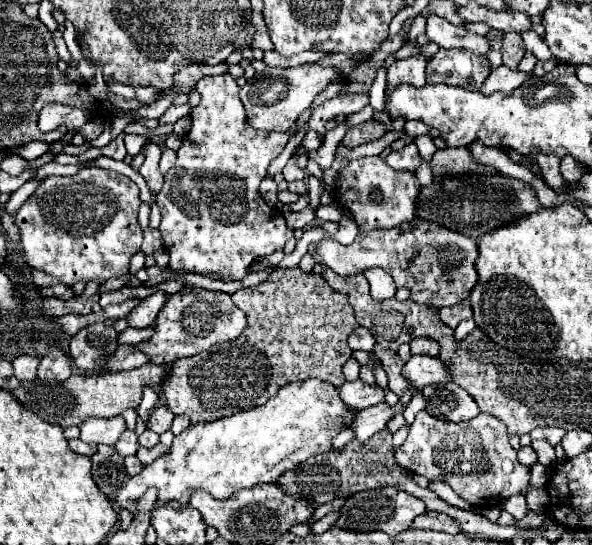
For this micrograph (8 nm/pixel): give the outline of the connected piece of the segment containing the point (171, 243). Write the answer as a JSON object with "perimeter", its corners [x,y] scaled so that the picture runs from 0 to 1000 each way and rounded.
{"perimeter":[[[390,136],[343,139],[329,165],[340,172],[340,187],[323,206],[323,239],[309,250],[309,264],[299,275],[299,297],[279,319],[275,345],[265,360],[265,374],[275,393],[269,426],[275,433],[275,451],[289,470],[285,492],[292,499],[309,495],[329,503],[363,503],[377,517],[407,517],[434,473],[478,459],[485,440],[495,437],[495,422],[485,418],[481,400],[468,393],[438,352],[438,338],[451,319],[454,297],[478,279],[488,261],[488,246],[444,242],[421,231],[417,202],[404,180],[407,161]]]}

